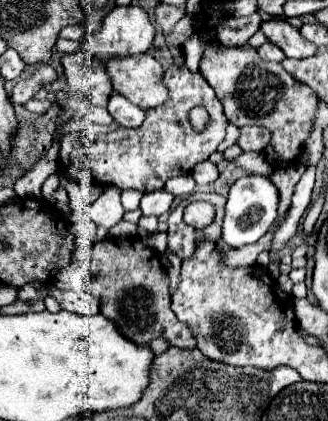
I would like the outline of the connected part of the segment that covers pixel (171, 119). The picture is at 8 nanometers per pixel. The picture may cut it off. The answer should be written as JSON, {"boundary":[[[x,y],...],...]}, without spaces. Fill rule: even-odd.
{"boundary":[[[168,68],[164,84],[170,90],[170,98],[164,106],[146,112],[146,120],[140,128],[118,128],[116,132],[102,134],[96,140],[84,142],[76,164],[86,166],[92,178],[100,184],[112,184],[122,190],[140,190],[144,194],[162,190],[168,178],[188,174],[194,164],[206,160],[226,136],[226,116],[214,90],[204,82],[200,72],[192,74],[188,68]],[[204,106],[208,112],[208,124],[202,132],[196,132],[190,124],[190,110]]]}

